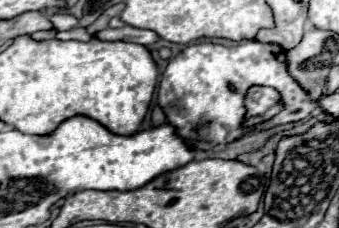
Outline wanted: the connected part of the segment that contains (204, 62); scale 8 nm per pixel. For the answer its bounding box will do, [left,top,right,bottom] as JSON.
[158,39,318,151]

